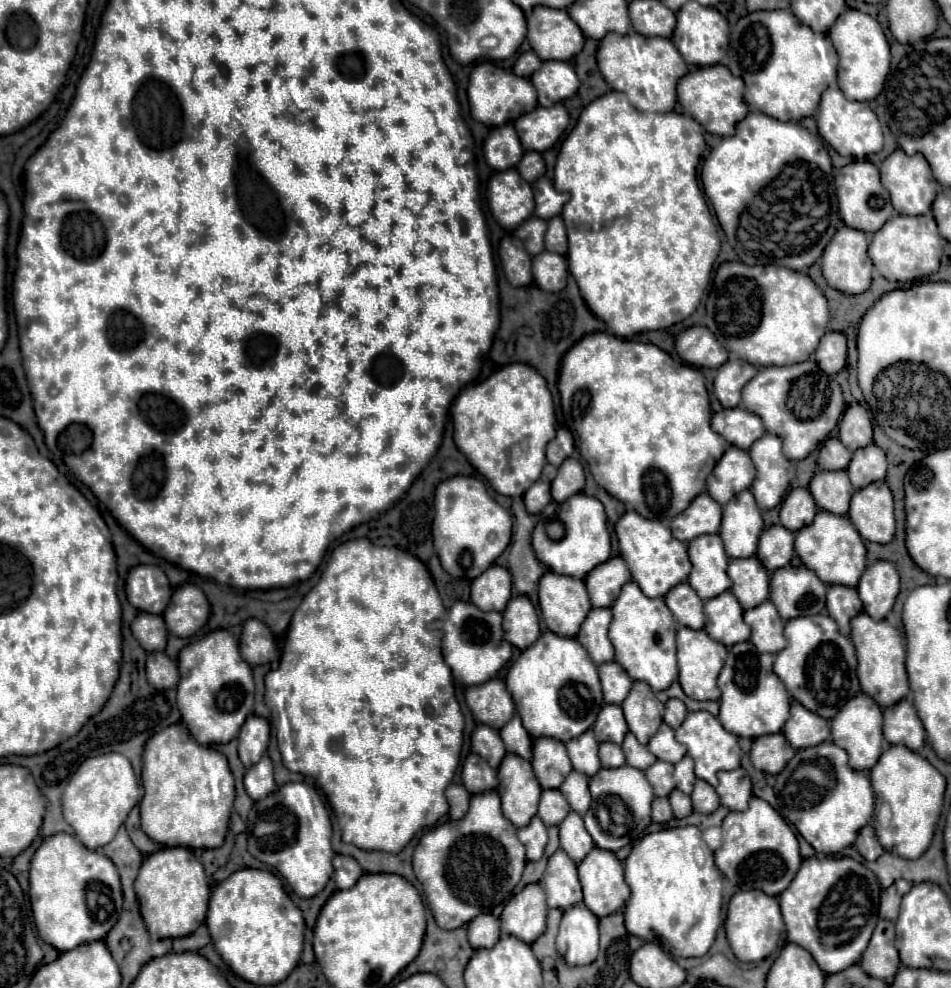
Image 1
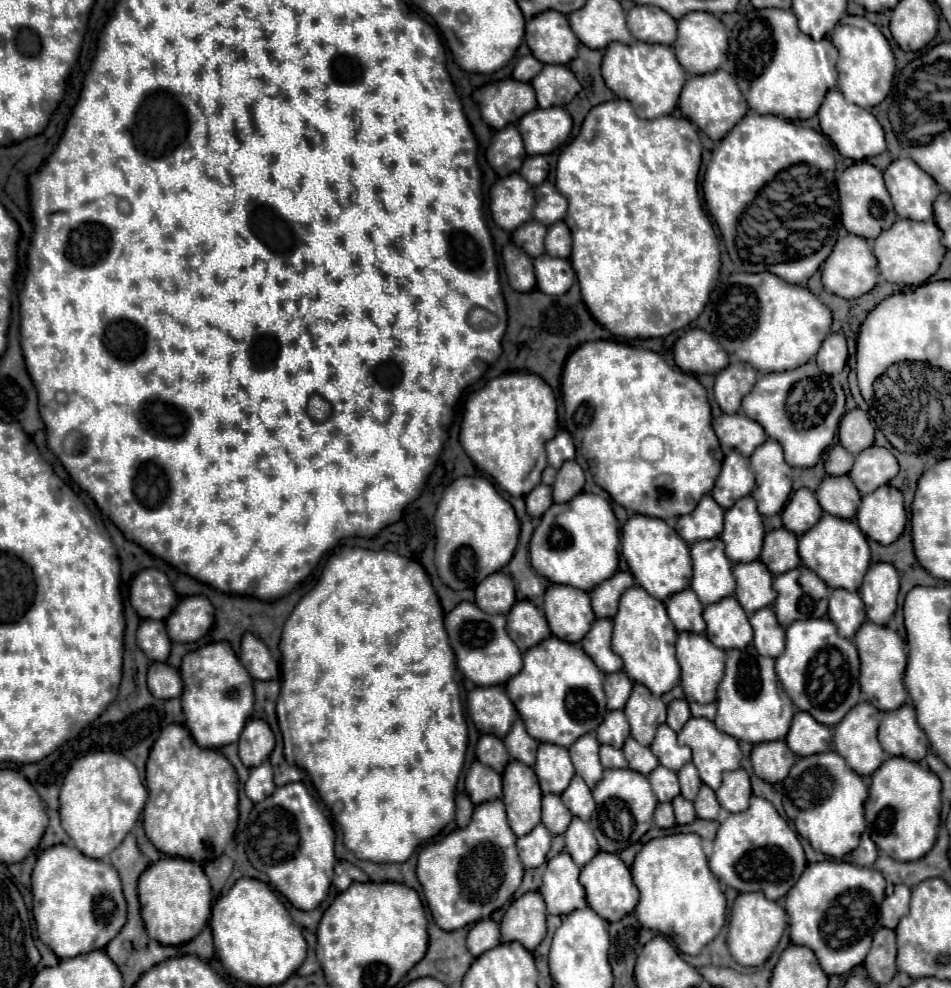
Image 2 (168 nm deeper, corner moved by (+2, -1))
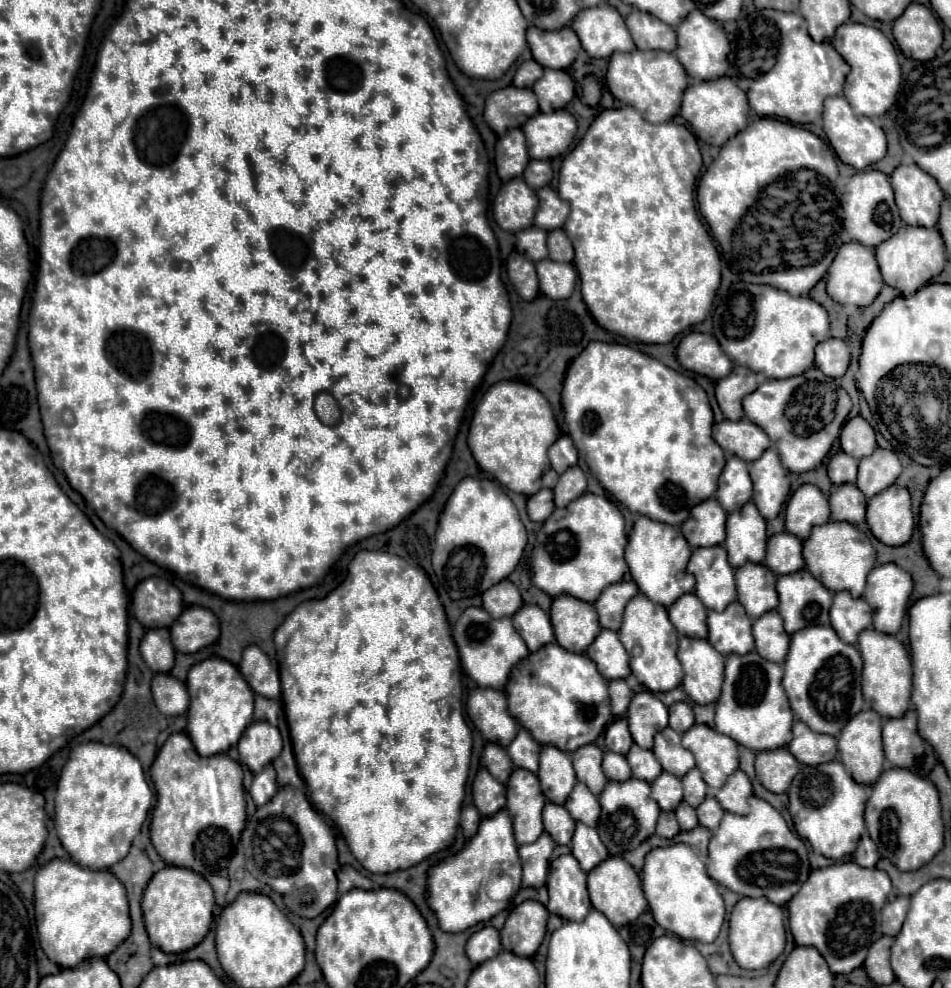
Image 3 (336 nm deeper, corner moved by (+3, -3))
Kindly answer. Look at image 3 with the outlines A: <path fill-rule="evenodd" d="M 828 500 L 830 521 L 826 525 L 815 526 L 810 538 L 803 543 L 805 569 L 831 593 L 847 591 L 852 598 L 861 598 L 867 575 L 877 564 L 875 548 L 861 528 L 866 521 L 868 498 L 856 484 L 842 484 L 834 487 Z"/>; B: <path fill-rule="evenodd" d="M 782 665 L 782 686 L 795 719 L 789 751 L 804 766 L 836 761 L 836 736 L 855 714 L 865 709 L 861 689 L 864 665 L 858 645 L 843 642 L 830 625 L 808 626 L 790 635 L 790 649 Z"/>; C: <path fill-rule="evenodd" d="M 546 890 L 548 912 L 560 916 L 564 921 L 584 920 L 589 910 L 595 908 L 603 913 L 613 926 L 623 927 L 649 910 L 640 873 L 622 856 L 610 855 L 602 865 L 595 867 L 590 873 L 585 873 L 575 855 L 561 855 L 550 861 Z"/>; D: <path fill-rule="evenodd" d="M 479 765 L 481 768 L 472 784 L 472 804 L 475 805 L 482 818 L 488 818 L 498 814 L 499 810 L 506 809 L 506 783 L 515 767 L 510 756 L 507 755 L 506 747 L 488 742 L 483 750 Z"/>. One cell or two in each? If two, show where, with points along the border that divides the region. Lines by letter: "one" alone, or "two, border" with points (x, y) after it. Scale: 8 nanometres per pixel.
A: two, border (830, 521), (849, 521), (860, 526)
B: two, border (795, 720), (804, 721), (813, 730), (828, 733), (835, 737)
C: two, border (587, 873), (586, 888), (592, 907)
D: two, border (481, 766), (493, 777), (505, 785)

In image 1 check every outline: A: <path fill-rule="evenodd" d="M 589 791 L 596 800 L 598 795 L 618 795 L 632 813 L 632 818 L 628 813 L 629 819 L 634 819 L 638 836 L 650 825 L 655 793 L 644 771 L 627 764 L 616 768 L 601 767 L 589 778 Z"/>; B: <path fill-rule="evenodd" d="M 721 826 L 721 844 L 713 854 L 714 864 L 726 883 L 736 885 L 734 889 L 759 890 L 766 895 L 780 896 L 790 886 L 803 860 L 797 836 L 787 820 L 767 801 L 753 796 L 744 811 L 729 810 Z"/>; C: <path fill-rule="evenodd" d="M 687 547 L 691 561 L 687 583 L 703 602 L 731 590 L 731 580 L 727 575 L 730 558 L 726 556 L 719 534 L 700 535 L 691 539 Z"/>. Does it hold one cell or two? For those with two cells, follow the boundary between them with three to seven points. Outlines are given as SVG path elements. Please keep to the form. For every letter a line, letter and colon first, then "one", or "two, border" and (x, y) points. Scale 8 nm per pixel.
A: one
B: one
C: one

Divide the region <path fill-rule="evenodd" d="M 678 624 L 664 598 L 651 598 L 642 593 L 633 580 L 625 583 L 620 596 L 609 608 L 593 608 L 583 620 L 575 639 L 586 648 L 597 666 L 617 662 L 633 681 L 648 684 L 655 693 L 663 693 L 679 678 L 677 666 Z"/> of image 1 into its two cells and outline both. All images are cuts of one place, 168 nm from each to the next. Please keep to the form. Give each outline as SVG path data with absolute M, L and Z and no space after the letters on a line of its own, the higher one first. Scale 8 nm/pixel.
M631 580L622 587L620 596L610 610L613 617L608 638L614 646L615 662L624 668L633 681L645 682L655 693L663 693L679 678L676 644L678 624L664 598L647 597L638 583Z
M609 608L591 609L575 636L597 666L615 662L614 646L608 638L612 617Z

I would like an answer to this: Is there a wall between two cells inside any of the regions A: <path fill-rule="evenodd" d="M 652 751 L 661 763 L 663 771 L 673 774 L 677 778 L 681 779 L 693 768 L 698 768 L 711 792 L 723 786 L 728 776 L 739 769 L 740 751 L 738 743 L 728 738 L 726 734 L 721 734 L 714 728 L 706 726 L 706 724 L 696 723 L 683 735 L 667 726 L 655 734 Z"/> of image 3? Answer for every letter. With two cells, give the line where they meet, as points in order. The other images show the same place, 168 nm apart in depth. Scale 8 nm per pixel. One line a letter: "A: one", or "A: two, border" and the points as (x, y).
A: two, border (682, 735), (680, 742), (693, 754), (696, 766)

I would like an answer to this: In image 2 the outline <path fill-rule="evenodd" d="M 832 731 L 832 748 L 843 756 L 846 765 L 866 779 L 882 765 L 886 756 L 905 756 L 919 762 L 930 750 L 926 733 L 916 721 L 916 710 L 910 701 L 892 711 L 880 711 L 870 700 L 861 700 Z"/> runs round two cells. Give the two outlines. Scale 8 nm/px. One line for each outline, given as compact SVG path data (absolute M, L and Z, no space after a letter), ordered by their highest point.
M861 700L847 712L847 716L839 724L832 728L832 748L843 756L848 765L860 777L870 778L870 775L882 765L886 759L886 753L878 741L878 728L883 717L883 711L870 704L870 700Z
M910 701L892 711L883 711L877 737L886 756L905 756L919 762L930 750L926 733L916 721L916 710Z

